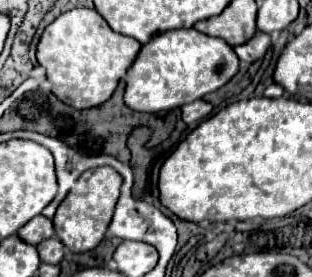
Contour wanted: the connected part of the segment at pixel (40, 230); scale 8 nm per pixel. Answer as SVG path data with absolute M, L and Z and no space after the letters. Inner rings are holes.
M36 216L34 220L30 220L28 224L24 224L24 226L18 230L18 236L20 236L24 242L36 246L36 244L40 244L42 240L54 236L52 220L48 220L46 216Z

